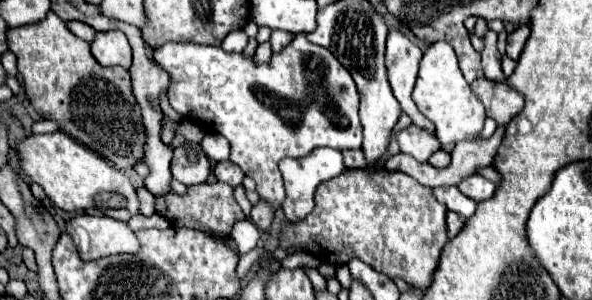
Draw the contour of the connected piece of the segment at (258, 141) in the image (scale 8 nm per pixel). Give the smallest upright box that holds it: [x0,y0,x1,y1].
[153,36,363,208]

